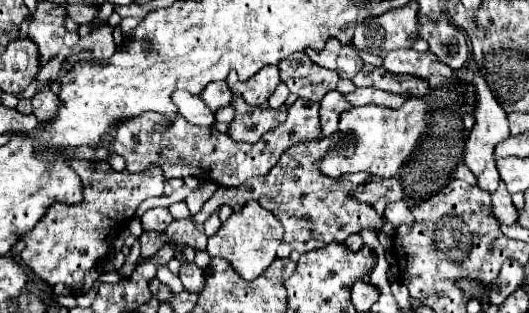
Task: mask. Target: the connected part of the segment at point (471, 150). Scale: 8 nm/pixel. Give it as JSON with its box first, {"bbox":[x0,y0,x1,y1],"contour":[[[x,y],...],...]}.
{"bbox":[464,73,510,193],"contour":[[[476,73],[476,75],[474,75],[474,87],[476,87],[476,95],[478,95],[478,105],[476,105],[476,111],[474,111],[476,125],[474,125],[468,141],[466,141],[464,163],[466,163],[468,169],[476,175],[476,179],[478,179],[476,185],[478,185],[480,189],[484,189],[484,191],[494,193],[494,189],[498,189],[498,183],[500,183],[500,175],[498,175],[496,163],[494,163],[494,147],[510,135],[510,129],[508,129],[506,113],[500,109],[494,93],[488,89],[486,81],[482,79],[482,73]]]}

